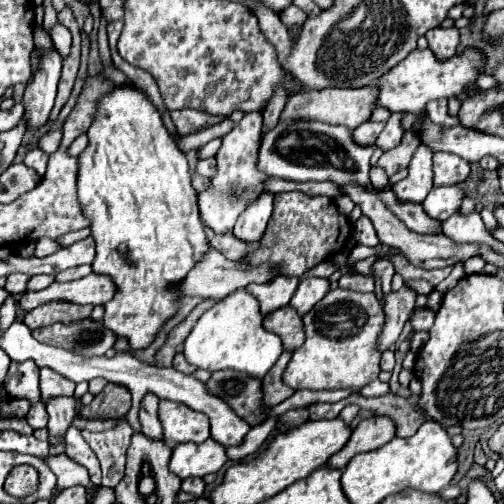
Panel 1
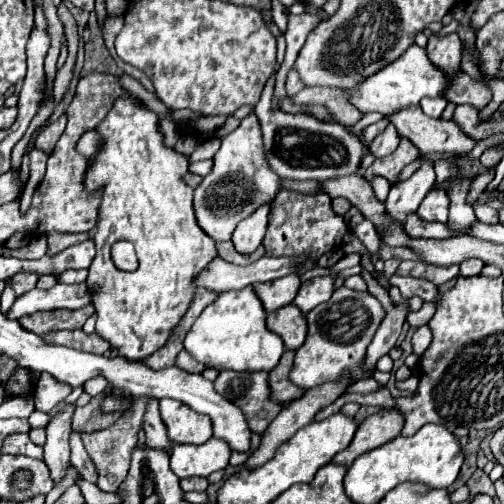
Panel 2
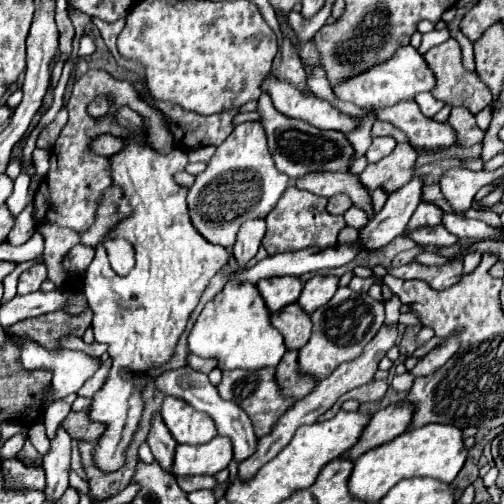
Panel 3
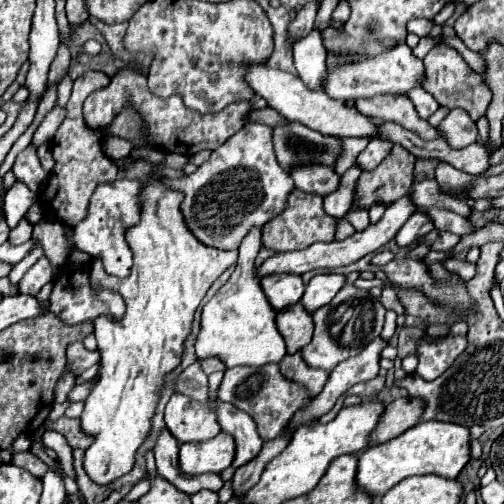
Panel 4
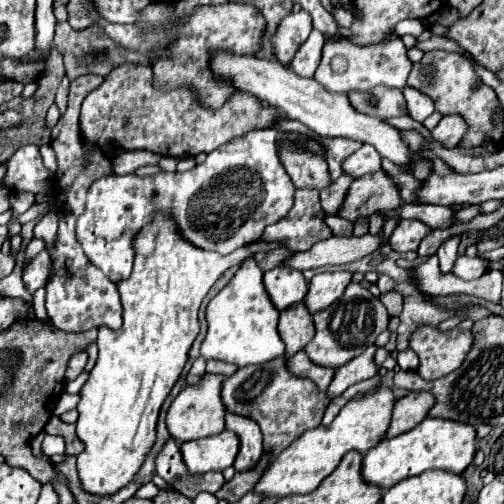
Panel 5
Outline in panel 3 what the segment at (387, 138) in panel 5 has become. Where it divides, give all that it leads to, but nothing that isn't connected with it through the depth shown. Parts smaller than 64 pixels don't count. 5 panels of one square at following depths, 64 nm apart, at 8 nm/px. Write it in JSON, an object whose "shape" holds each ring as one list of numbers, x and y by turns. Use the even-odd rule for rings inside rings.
{"shape":[[268,76,262,84,262,90,266,90,274,102,274,108,290,118,300,118,310,124,316,124,316,128,324,130,340,130,348,134,352,128,358,126,358,118,344,116,338,108,334,108,328,100,322,98,306,98,302,90,290,86,288,82,282,82,278,78]]}

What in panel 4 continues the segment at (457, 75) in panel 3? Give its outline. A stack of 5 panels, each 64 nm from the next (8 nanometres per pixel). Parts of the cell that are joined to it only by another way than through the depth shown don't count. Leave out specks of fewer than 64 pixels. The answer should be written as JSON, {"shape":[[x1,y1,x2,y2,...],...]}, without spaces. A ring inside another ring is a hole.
{"shape":[[448,44,436,46,432,48,426,58,424,58,424,66,426,66,426,82,422,84,422,88,426,92,430,92,440,106,446,108,464,108,472,120,478,120,480,116,486,114,486,108,490,104,492,92,486,86,486,82,482,80,480,74,476,74,460,56,460,52]]}

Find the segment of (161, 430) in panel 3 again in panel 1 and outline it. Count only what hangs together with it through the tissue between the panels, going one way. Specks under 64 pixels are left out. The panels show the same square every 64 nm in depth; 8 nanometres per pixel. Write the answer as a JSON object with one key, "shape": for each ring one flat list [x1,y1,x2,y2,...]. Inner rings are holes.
{"shape":[[146,394,142,398,142,404,140,404,140,410,138,414,140,426,142,426,142,432,148,436,148,438,156,438,160,440,162,438,162,424,158,420,158,402,160,398]]}

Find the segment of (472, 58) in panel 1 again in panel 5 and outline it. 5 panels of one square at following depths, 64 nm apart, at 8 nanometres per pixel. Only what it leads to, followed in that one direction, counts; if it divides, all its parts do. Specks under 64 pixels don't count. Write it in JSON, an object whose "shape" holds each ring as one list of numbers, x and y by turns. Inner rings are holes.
{"shape":[[340,36,336,42,326,42,322,50,322,62,314,74,314,78,328,88,328,92,352,92,352,90,362,90,368,92,378,84,384,84,388,88,406,88,406,78,412,72,412,60,406,56,406,46,400,38,388,40,384,44,374,44,374,46,358,46],[340,58,344,64,338,68,334,60]]}

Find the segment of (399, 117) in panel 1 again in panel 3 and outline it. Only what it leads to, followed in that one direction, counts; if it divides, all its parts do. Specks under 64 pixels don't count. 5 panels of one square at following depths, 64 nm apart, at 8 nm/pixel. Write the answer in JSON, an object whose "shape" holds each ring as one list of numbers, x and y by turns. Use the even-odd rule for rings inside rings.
{"shape":[[380,136,380,138,374,138,372,140,372,146,368,148,368,152,366,152,366,158,368,158,368,162,372,164,372,162,378,162,378,160,382,160,382,158,386,158,392,150,394,150,394,146,396,146,396,140,392,138,392,136]]}

